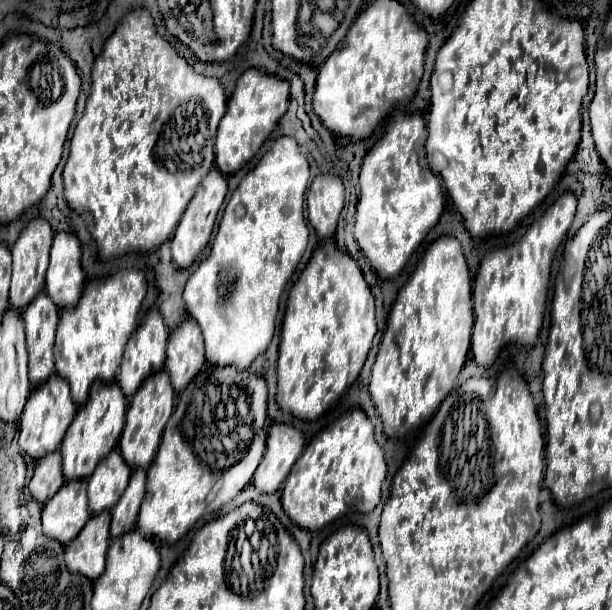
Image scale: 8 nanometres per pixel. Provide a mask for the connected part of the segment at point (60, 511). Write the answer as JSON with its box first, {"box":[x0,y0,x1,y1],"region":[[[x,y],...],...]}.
{"box":[43,480,89,544],"region":[[[69,480],[43,506],[43,532],[67,544],[89,520],[87,480]]]}

